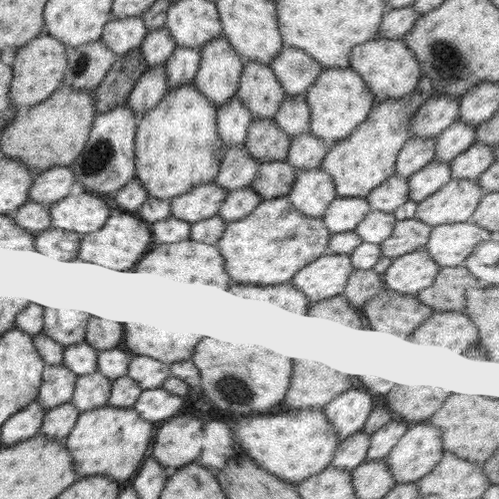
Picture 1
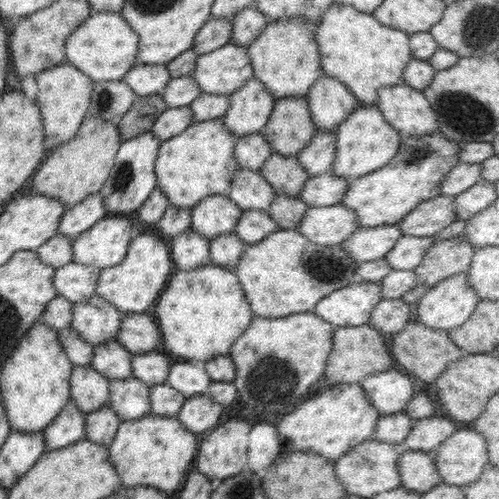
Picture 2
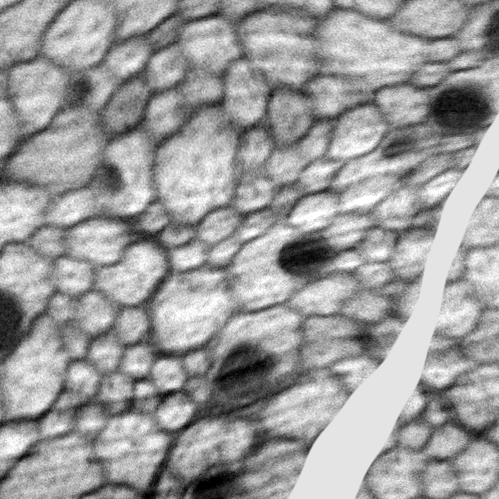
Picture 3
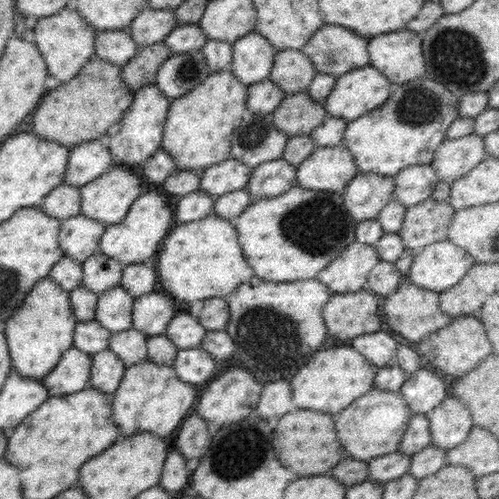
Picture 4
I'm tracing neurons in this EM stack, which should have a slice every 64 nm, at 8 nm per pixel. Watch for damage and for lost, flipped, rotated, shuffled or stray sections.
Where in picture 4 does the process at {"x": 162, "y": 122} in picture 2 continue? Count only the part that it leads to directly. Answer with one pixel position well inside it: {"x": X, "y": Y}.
{"x": 180, "y": 73}

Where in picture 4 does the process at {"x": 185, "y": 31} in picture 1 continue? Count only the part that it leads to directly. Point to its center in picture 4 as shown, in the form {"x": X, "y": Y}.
{"x": 226, "y": 19}

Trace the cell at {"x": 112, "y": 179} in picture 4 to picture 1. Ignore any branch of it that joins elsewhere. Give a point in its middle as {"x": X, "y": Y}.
{"x": 81, "y": 213}

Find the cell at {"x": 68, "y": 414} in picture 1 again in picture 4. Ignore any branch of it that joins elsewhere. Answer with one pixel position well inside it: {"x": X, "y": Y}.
{"x": 106, "y": 371}

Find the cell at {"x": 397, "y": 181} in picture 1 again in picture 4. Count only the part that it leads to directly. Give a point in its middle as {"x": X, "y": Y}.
{"x": 415, "y": 184}

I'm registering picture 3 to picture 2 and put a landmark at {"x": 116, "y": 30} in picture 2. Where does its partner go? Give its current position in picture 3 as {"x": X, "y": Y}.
{"x": 88, "y": 18}

